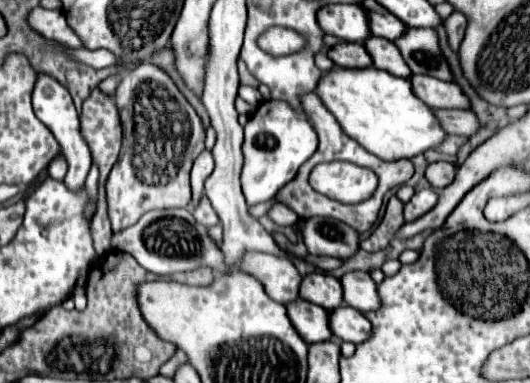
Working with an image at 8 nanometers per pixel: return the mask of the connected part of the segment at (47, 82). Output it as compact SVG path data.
M38 72L38 80L36 80L36 86L32 92L32 106L34 106L38 120L42 120L52 130L54 138L60 144L60 152L68 160L68 174L64 178L66 186L68 188L80 188L86 180L92 158L90 158L90 148L88 148L88 144L80 132L80 118L78 118L78 112L74 108L72 98L70 98L70 92L66 88L62 88L62 84L58 80L54 80L52 76Z

